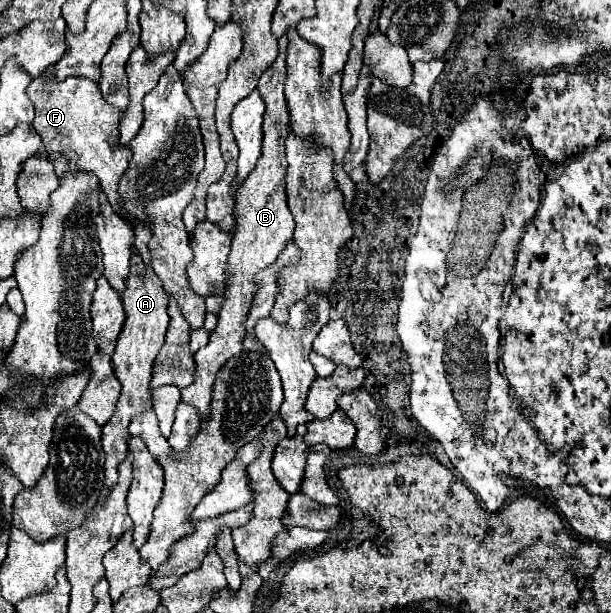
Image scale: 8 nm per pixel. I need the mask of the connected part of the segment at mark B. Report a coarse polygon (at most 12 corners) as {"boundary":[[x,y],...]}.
{"boundary":[[287,36],[261,74],[263,152],[235,194],[219,324],[195,354],[187,404],[243,352],[255,274],[293,238],[285,198]]}

